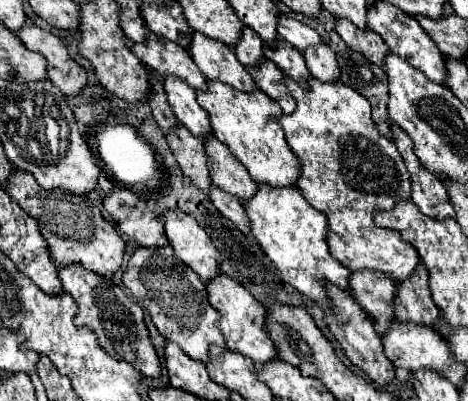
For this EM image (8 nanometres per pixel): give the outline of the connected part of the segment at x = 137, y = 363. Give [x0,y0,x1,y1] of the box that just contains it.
[58,266,162,378]

